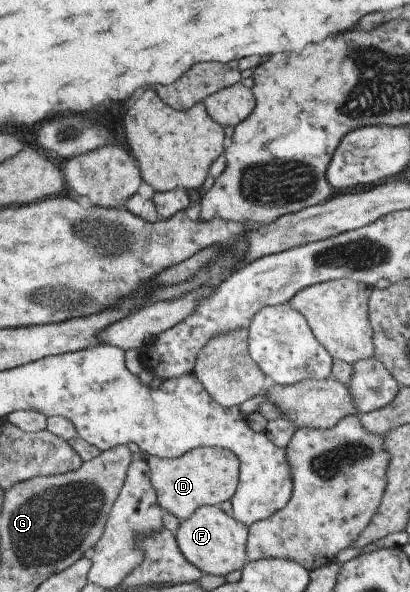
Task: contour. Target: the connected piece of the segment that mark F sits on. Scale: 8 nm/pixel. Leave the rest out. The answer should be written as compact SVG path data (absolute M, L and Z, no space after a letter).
M202 505L189 519L180 521L175 536L181 553L196 569L206 574L225 576L241 570L246 560L248 526L237 522L221 510L219 505Z

